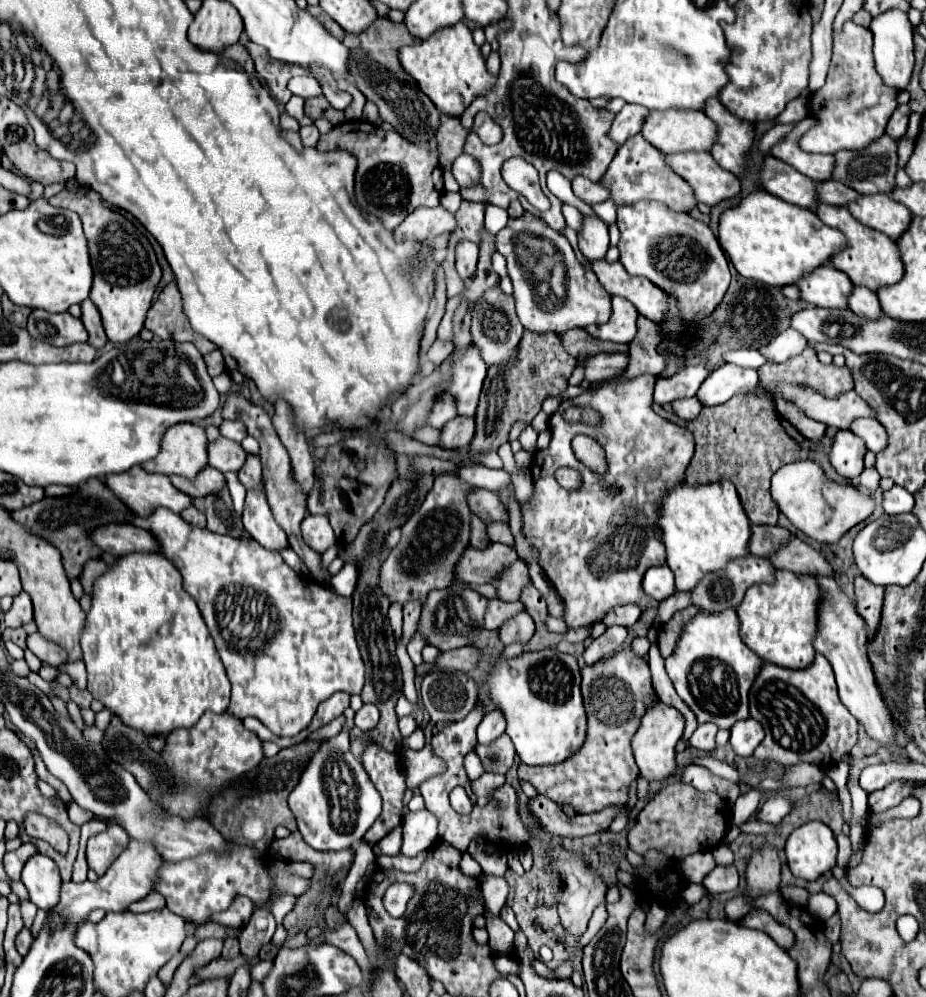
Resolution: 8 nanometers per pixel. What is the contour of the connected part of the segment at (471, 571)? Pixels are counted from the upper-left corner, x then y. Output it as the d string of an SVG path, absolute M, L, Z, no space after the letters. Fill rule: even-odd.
M488 544L484 550L468 548L454 566L454 576L458 582L488 584L496 578L498 570L504 570L516 558L516 550L506 544Z

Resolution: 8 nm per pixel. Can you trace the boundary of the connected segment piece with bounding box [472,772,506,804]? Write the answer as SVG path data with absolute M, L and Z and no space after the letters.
M486 772L478 780L474 780L472 782L472 790L478 796L478 804L488 802L490 800L490 794L494 790L498 790L504 784L504 780L506 780L504 774L492 774L492 772Z

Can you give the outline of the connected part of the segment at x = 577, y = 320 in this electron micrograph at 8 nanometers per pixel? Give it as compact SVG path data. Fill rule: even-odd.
M524 212L522 218L510 218L506 228L502 228L498 234L496 234L496 250L506 258L508 262L508 276L514 284L514 296L516 296L516 312L518 312L518 318L522 322L522 326L530 332L536 332L536 334L546 334L546 332L556 332L556 334L564 334L566 330L572 330L572 328L586 328L588 324L604 324L608 322L610 318L610 312L612 312L612 306L610 306L610 294L604 290L604 286L598 282L596 274L592 270L586 270L574 256L574 250L570 246L570 242L556 230L552 230L546 222L542 222L540 218ZM536 262L538 264L546 264L546 262L562 262L564 264L564 294L558 296L558 292L554 292L552 288L546 286L546 282L552 280L552 272L550 274L544 274L540 276L538 274L538 268L534 266Z

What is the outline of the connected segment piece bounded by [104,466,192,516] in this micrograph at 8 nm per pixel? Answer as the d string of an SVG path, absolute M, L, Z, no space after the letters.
M132 466L120 474L108 474L104 484L138 516L148 516L158 506L178 514L184 506L192 504L192 498L174 488L168 476L150 474L142 466Z

